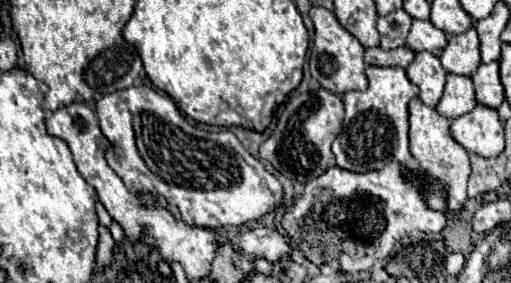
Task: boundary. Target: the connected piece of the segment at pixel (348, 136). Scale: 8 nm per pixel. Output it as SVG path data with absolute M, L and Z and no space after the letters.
M365 68L369 88L365 92L347 92L343 98L345 118L343 132L333 142L333 154L337 158L337 166L351 172L369 172L379 170L387 162L411 162L413 156L409 152L409 112L407 104L411 98L419 94L419 88L407 78L405 70L395 68Z

